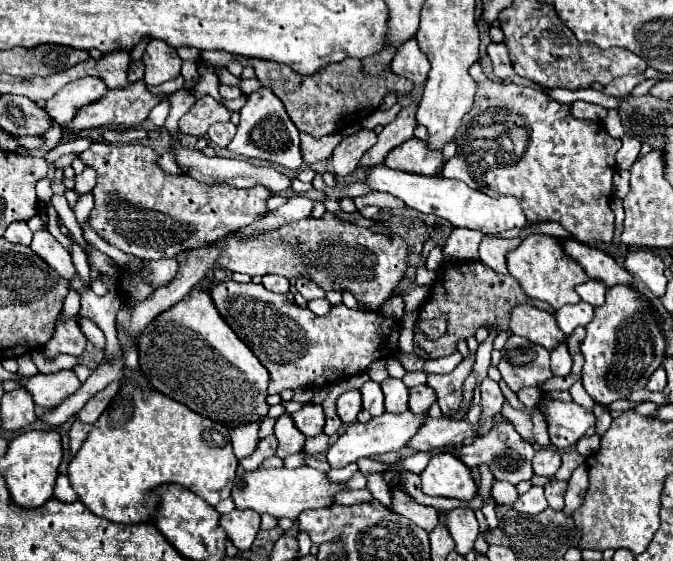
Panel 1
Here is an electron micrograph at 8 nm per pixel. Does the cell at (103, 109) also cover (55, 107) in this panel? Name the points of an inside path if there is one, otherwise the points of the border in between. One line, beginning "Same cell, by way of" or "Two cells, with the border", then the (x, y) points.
Two cells, with the border (63, 127), (71, 124), (71, 121), (74, 121), (77, 113), (82, 108), (95, 104), (95, 101), (99, 101), (108, 91)

